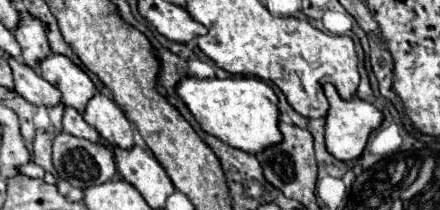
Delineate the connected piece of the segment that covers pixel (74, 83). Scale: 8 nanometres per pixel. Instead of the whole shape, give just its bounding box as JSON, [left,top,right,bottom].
[39,54,97,112]

